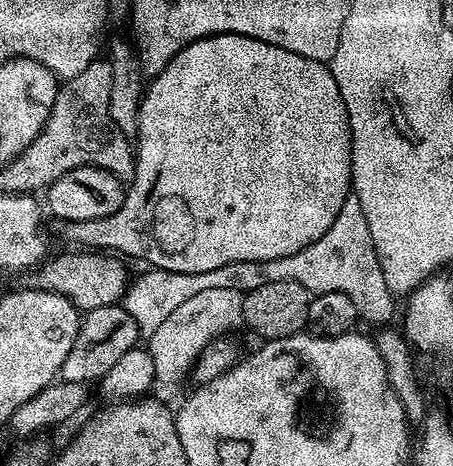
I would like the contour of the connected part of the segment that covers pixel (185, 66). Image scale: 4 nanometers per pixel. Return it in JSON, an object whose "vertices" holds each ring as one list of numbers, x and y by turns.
{"vertices":[[207,35,204,39,193,41,185,49,177,52,167,62,165,69,161,69,154,75,150,82,146,84,143,100,139,106,139,138,134,144,133,150,135,152,135,176,129,180,129,186,123,196,121,209,117,209,117,213,113,213,104,219,81,221,80,223,77,221,60,222,58,224,59,235,63,239,68,239,71,243,80,243,83,246,80,248,83,249,106,249,108,252,118,253,123,257,132,255,135,259,144,259,147,265,161,271,209,273,209,269,221,269,221,265,229,265,230,263,273,261,281,257,289,257,293,253,305,249,305,245,313,245,313,241,317,241,317,237,321,237,321,233,325,233,325,229,329,229,329,225,333,225,333,221,337,221,337,213,341,213,348,195,352,194,353,191,351,186,351,130,349,129,349,117,345,109,345,101,341,101,341,89,337,89,337,81,333,81,333,73,330,66,327,63,319,63,309,57,301,57,301,53,289,53,289,49,281,49,277,45,269,45,265,41,257,41,253,37,245,37,244,35]]}

